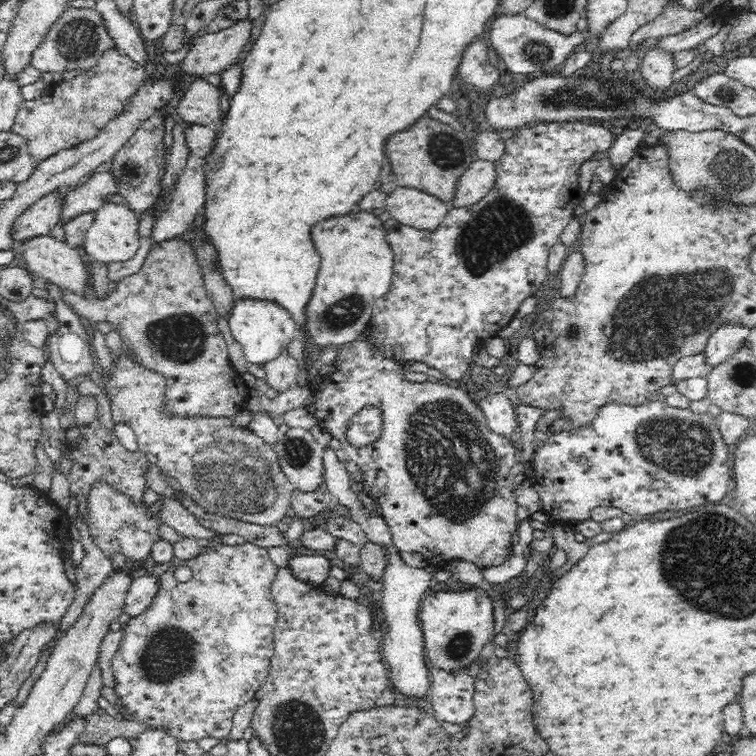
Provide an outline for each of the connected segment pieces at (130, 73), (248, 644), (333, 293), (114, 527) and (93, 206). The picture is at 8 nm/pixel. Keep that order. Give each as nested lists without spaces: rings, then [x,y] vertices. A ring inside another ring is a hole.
[[[118,48],[108,50],[94,69],[84,74],[78,74],[69,82],[60,81],[60,84],[43,93],[41,98],[25,100],[17,110],[9,131],[23,138],[27,143],[28,156],[34,162],[43,161],[62,149],[90,140],[111,118],[114,118],[123,109],[127,98],[134,94],[138,84],[148,76],[145,69],[136,64],[128,55],[123,54]]]
[[[246,542],[241,546],[230,544],[214,544],[203,549],[197,558],[179,560],[175,557],[169,563],[169,569],[160,576],[162,590],[154,597],[154,600],[139,615],[130,617],[124,623],[124,632],[120,646],[116,649],[115,657],[111,662],[114,672],[115,688],[117,696],[121,699],[126,710],[124,715],[134,714],[136,720],[158,726],[166,730],[169,735],[178,740],[195,741],[199,738],[214,738],[218,742],[226,741],[233,730],[236,711],[247,702],[257,697],[258,690],[263,686],[269,674],[271,658],[274,652],[274,629],[277,623],[278,607],[272,596],[271,586],[277,573],[277,566],[270,561],[268,550],[255,543]],[[178,566],[188,566],[193,572],[192,578],[187,582],[179,582],[174,578],[173,571]]]
[[[366,212],[332,218],[314,228],[314,244],[322,256],[314,298],[308,306],[308,336],[319,346],[353,342],[372,316],[374,300],[388,292],[392,276],[392,252],[384,240],[383,224]],[[364,246],[364,248],[362,248]]]
[[[97,485],[90,496],[90,534],[95,544],[109,557],[115,552],[121,552],[130,562],[142,561],[151,554],[152,544],[160,539],[157,529],[159,517],[152,519],[146,514],[145,504],[133,506],[126,497],[114,493],[105,485]]]
[[[103,167],[68,192],[65,197],[65,210],[62,219],[70,220],[72,216],[82,213],[93,213],[106,202],[106,196],[115,194],[112,177],[107,167]]]

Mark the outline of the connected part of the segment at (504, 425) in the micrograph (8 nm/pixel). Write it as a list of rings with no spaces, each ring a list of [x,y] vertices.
[[[493,391],[480,403],[481,417],[490,431],[499,436],[510,438],[518,429],[514,413],[514,401],[508,392]]]

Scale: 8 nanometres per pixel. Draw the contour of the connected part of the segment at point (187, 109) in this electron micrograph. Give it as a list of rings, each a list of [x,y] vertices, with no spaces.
[[[198,78],[185,90],[185,94],[179,101],[177,114],[178,120],[186,125],[202,125],[207,129],[208,124],[220,120],[222,116],[222,104],[220,104],[220,87],[210,84],[206,78]]]

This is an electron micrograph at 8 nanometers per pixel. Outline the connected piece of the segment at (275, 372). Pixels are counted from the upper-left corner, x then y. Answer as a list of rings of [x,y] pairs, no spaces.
[[[284,349],[276,358],[264,363],[265,381],[280,392],[295,386],[298,364],[299,359]]]

